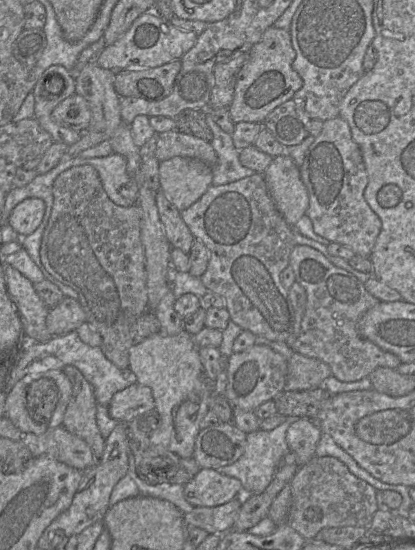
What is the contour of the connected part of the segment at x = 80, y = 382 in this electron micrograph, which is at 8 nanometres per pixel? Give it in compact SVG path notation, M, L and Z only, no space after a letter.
M67 365L62 371L72 385L72 395L64 415L63 427L83 439L99 461L103 456L105 439L97 425L98 403L93 387L76 367Z

